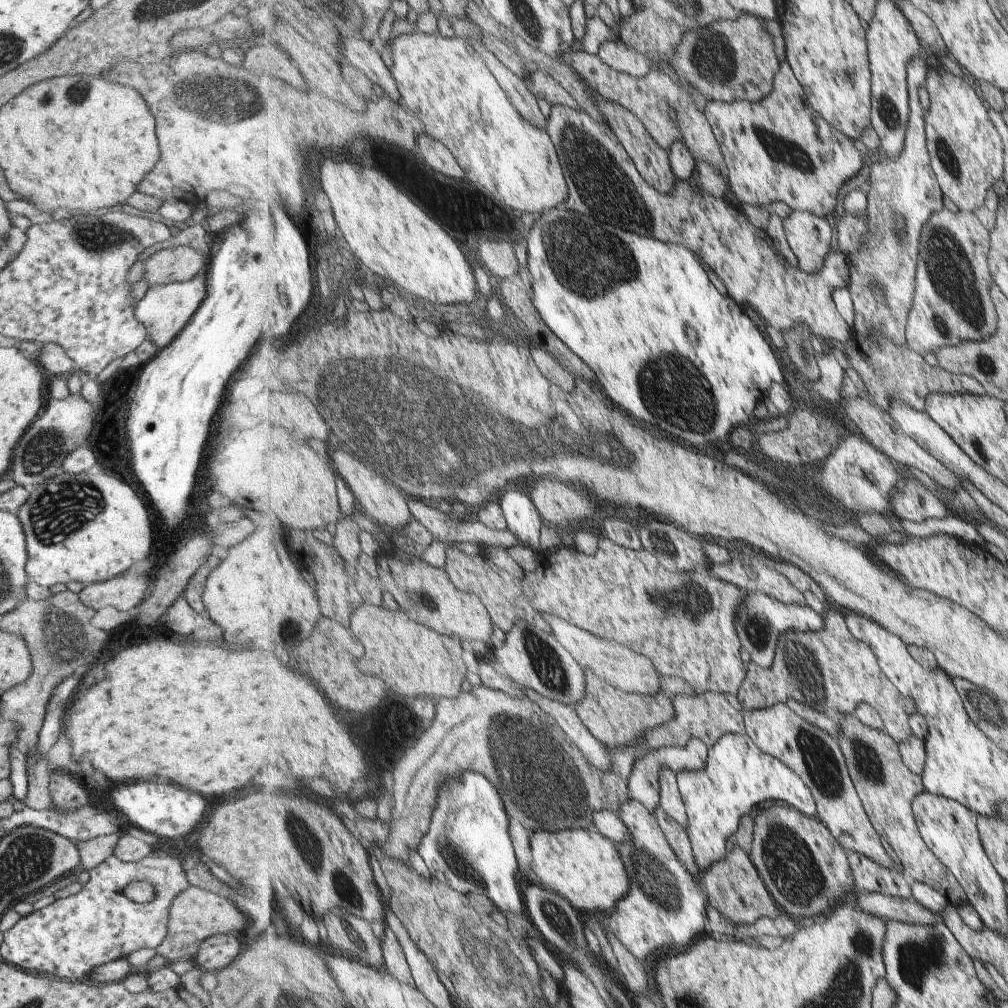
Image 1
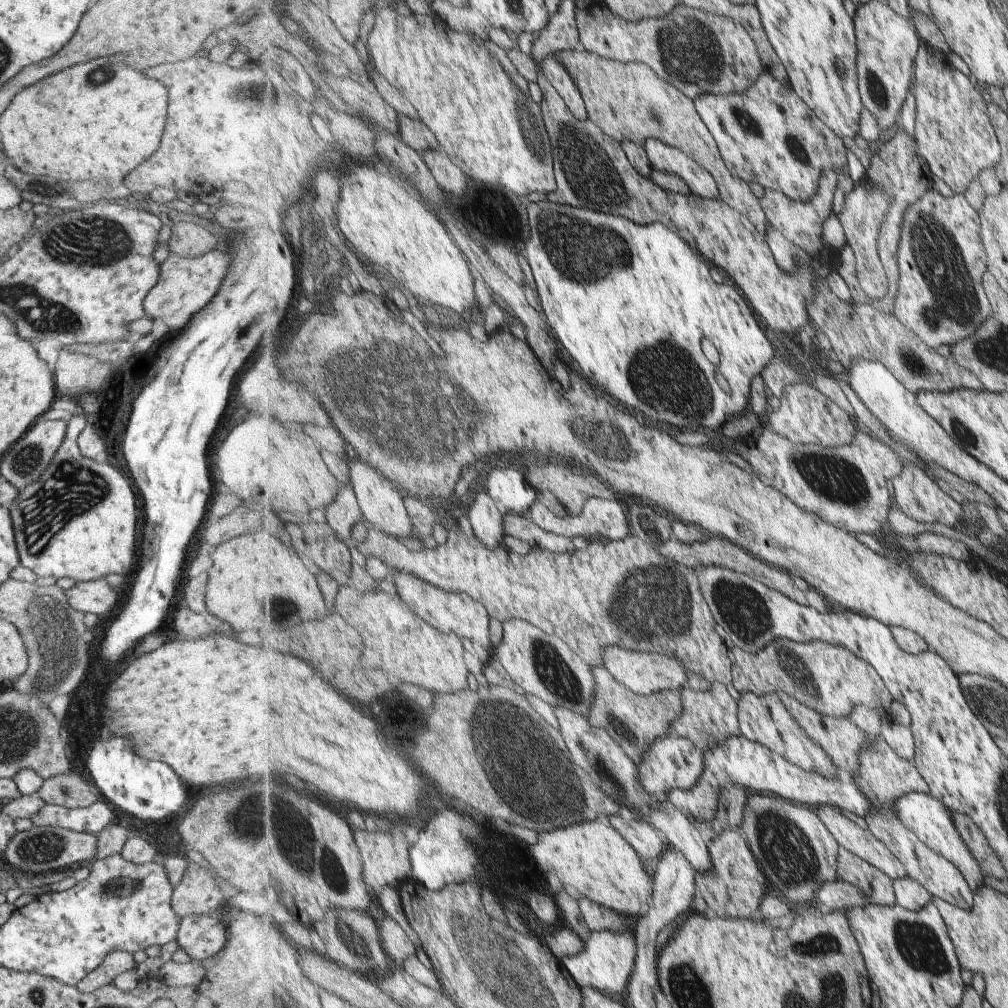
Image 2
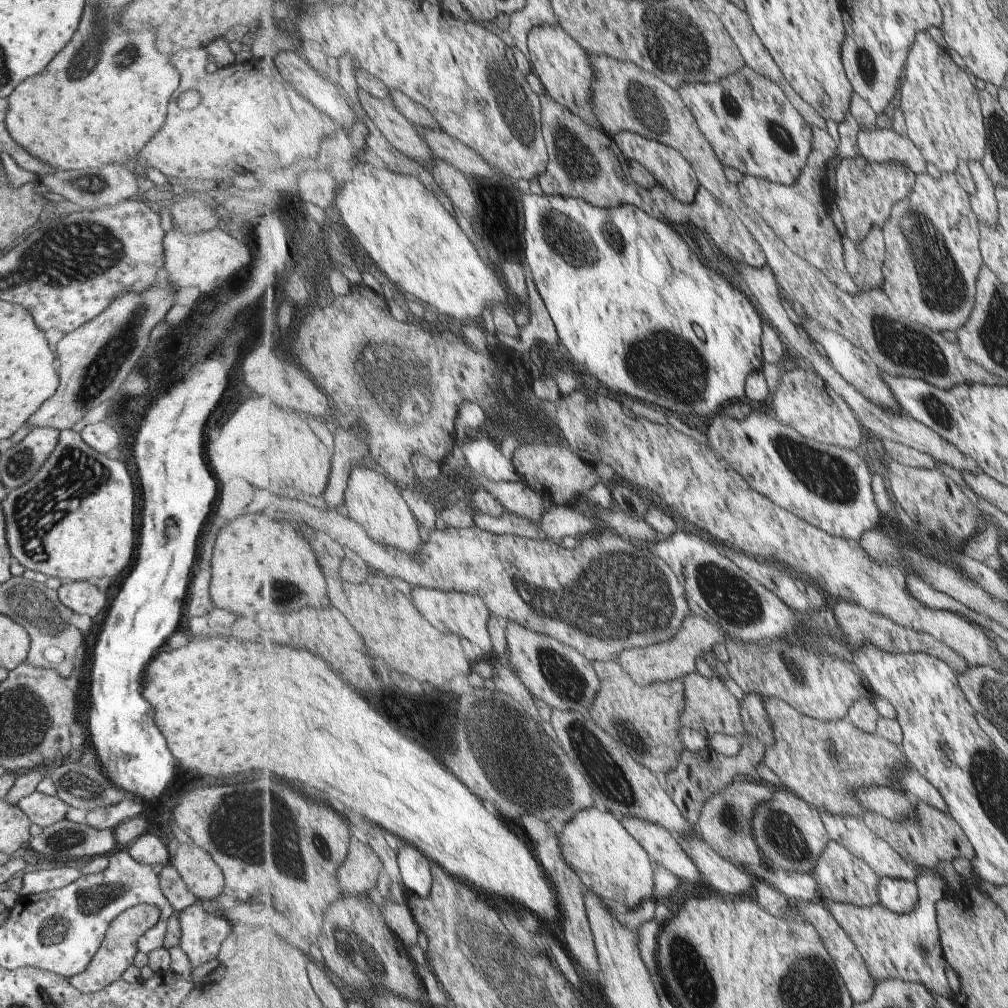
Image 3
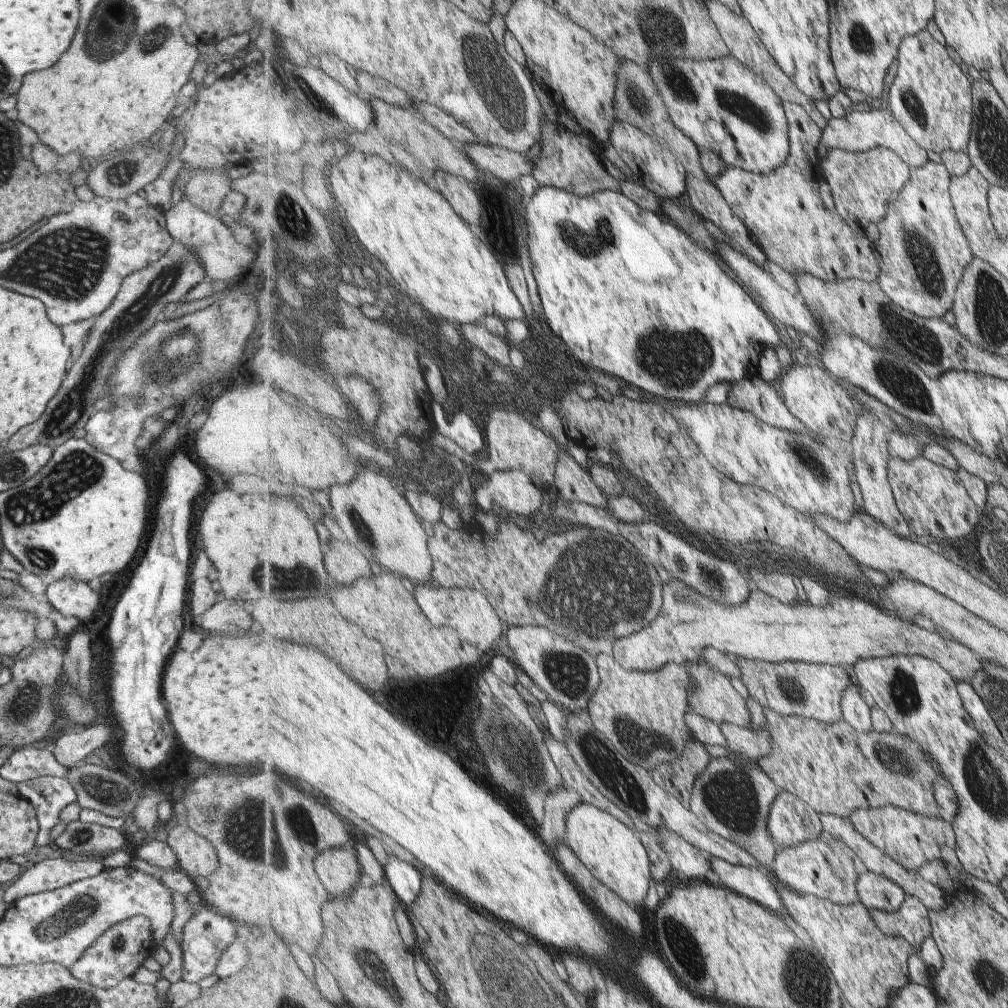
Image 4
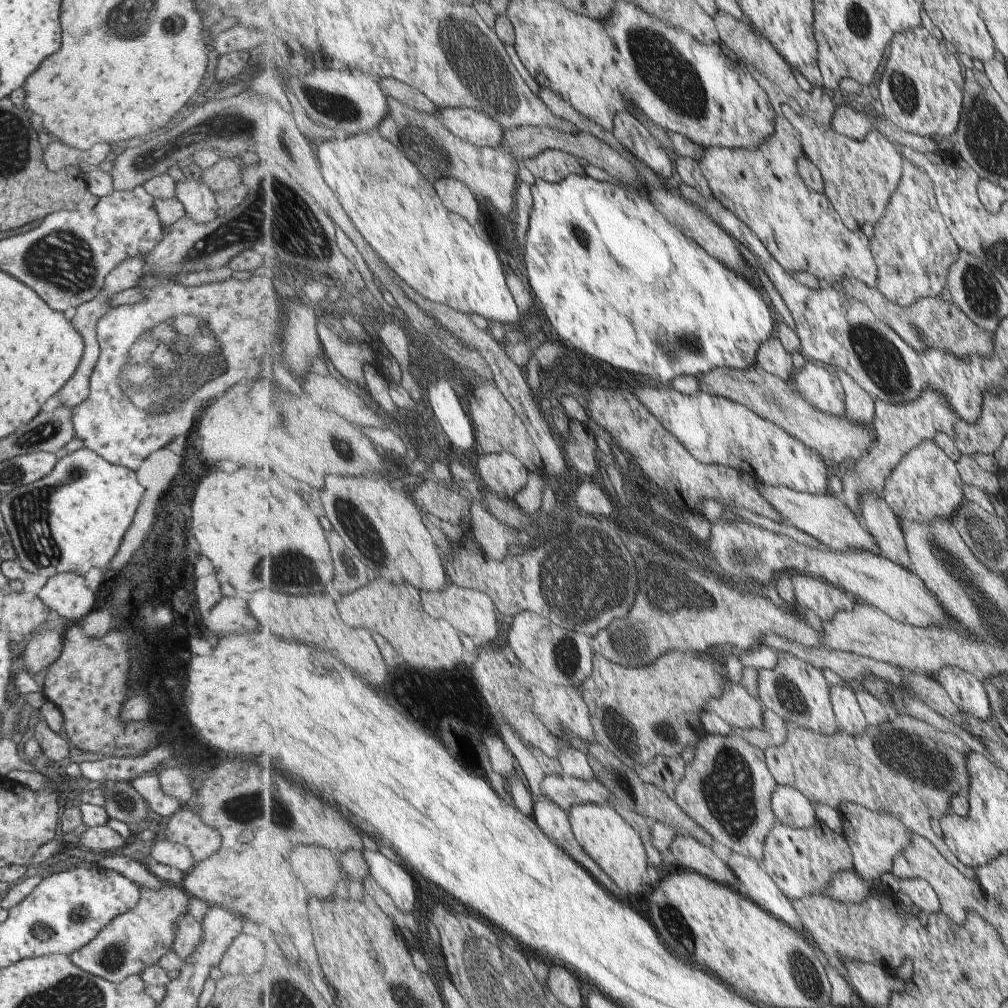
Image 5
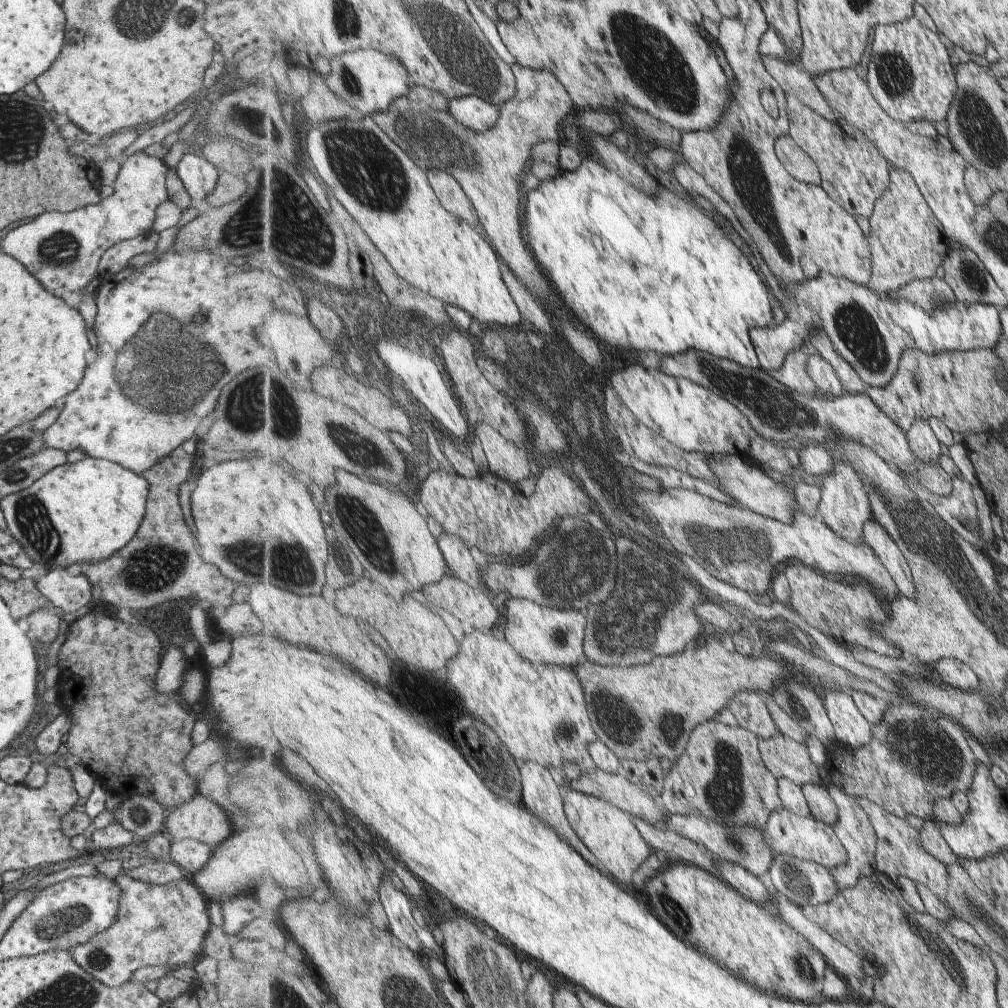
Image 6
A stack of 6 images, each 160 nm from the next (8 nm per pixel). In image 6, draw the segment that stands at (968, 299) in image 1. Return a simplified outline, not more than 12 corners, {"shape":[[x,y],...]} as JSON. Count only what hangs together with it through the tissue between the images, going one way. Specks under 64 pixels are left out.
{"shape":[[893,168],[869,219],[871,288],[935,277],[947,245],[915,177]]}

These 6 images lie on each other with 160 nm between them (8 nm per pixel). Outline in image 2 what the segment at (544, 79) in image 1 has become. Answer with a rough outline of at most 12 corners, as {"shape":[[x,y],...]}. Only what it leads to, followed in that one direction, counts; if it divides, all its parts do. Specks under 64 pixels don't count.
{"shape":[[551,55],[541,62],[543,73],[577,117],[586,121],[587,108],[574,78]]}

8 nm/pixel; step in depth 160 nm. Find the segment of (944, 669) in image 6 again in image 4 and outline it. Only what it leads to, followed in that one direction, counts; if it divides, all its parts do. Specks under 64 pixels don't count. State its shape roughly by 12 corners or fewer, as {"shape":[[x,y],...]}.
{"shape":[[957,682],[967,714],[980,732],[1001,742],[1000,732],[969,682]]}

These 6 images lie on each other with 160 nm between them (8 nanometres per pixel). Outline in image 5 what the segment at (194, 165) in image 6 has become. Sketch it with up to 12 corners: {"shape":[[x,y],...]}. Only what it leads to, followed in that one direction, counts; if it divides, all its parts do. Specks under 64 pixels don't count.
{"shape":[[201,180],[176,184],[174,196],[196,223],[216,217],[213,193]]}

